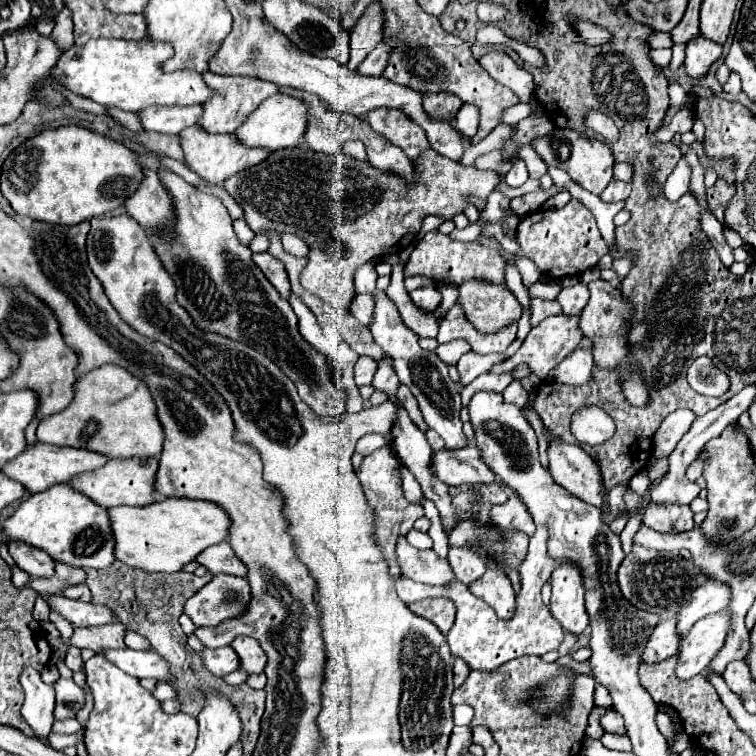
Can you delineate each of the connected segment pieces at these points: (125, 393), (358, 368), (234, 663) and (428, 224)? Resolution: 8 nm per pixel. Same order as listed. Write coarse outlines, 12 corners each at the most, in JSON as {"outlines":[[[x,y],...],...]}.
{"outlines":[[[117,365],[79,377],[37,439],[157,457],[153,395]],[[361,355],[355,363],[355,383],[371,385],[377,361]],[[229,645],[205,649],[205,667],[217,677],[239,669],[239,657]],[[438,216],[423,220],[416,240],[421,240],[427,232],[437,230],[445,220]]]}

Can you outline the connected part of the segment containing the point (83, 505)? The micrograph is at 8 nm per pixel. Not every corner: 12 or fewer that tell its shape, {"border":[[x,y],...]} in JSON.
{"border":[[69,483],[31,495],[9,539],[73,567],[115,561],[109,511]]}

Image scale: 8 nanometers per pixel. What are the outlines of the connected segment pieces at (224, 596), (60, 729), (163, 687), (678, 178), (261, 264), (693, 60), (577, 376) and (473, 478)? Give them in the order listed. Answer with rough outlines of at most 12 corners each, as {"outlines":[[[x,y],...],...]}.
{"outlines":[[[215,575],[185,603],[197,625],[237,617],[249,583]],[[76,718],[55,720],[51,731],[72,734],[82,727]],[[157,683],[153,697],[159,701],[177,697],[167,683]],[[681,159],[667,177],[664,194],[678,201],[689,187],[689,167]],[[257,253],[253,261],[287,299],[291,287],[283,261],[271,253]],[[697,35],[685,51],[687,75],[703,77],[723,47]],[[585,337],[543,381],[587,385],[593,377],[591,341]],[[479,449],[435,453],[447,485],[491,485],[497,475]]]}

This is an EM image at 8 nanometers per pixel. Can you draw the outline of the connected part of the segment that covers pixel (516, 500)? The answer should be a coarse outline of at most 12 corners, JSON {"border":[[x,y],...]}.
{"border":[[517,493],[489,515],[501,529],[521,529],[531,537],[535,521]]}

